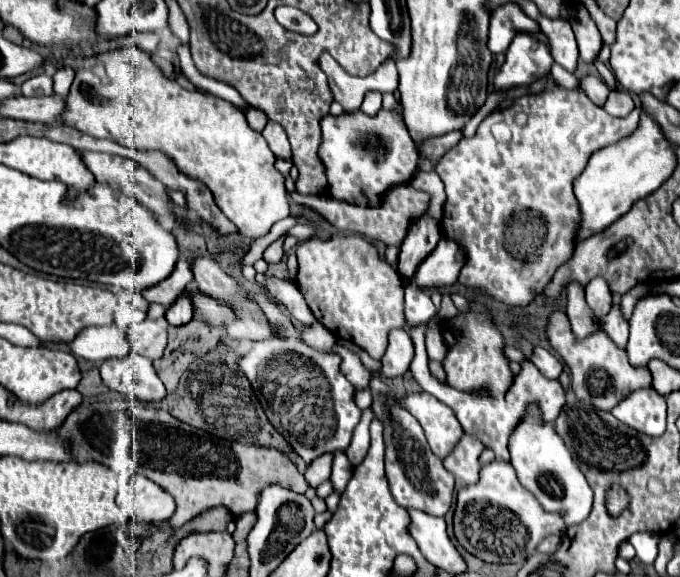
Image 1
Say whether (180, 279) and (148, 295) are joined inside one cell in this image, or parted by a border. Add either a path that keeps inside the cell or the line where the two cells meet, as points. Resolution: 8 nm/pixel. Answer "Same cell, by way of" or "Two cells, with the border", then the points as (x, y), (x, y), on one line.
Same cell, by way of (167, 294)

